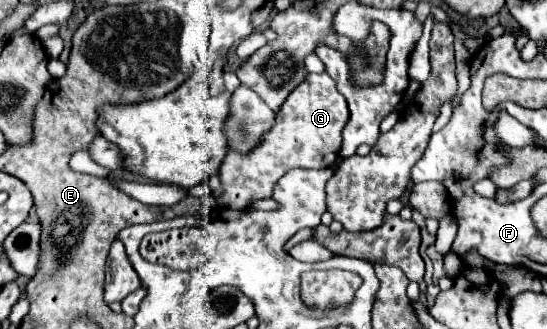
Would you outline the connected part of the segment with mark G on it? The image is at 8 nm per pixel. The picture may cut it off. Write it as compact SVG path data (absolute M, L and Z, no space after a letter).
M327 72L307 74L307 78L289 94L281 110L277 112L275 126L265 134L261 146L241 156L233 150L227 152L219 178L223 194L217 198L221 208L243 210L251 200L269 198L275 182L291 168L329 168L339 160L341 130L349 118L347 102L337 94L333 78Z

